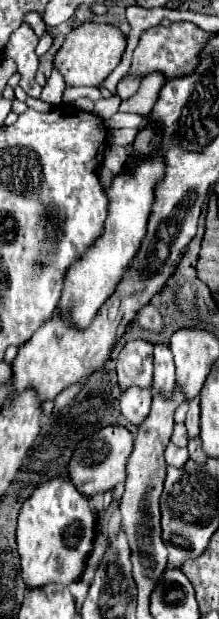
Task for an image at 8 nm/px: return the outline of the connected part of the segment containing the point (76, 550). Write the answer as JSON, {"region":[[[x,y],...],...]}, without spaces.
{"region":[[[68,478],[50,480],[50,484],[38,486],[22,504],[16,542],[22,580],[28,588],[40,588],[50,582],[62,586],[76,582],[86,568],[86,558],[90,556],[94,542],[94,514],[88,506],[88,498],[82,496]]]}

